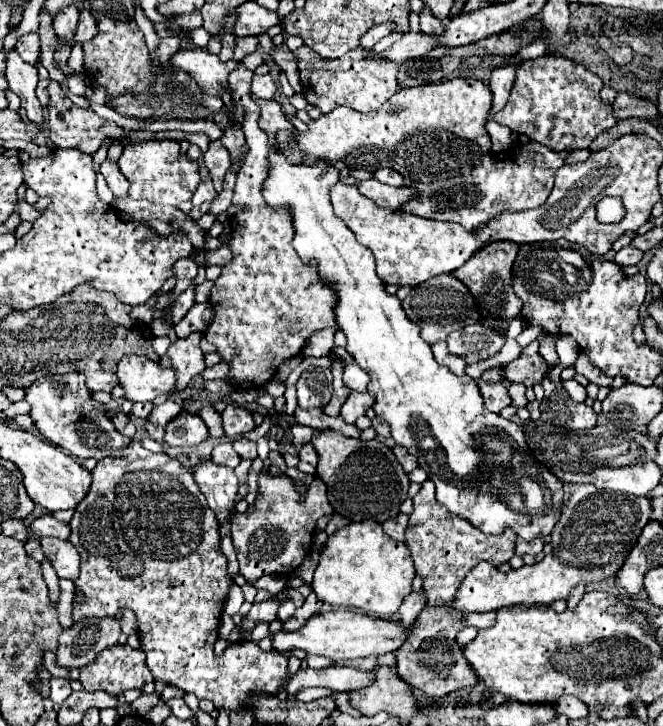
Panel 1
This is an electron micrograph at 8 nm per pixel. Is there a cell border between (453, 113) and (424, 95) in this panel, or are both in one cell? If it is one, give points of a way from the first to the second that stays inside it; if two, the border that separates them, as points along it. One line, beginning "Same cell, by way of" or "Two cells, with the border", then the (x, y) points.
Same cell, by way of (440, 102)

